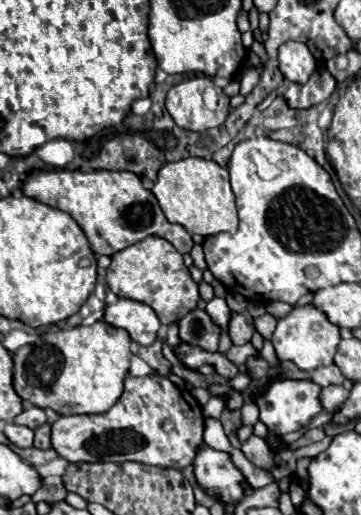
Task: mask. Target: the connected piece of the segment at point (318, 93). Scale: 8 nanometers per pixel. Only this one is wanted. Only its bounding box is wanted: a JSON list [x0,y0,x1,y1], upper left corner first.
[285,67,335,109]

